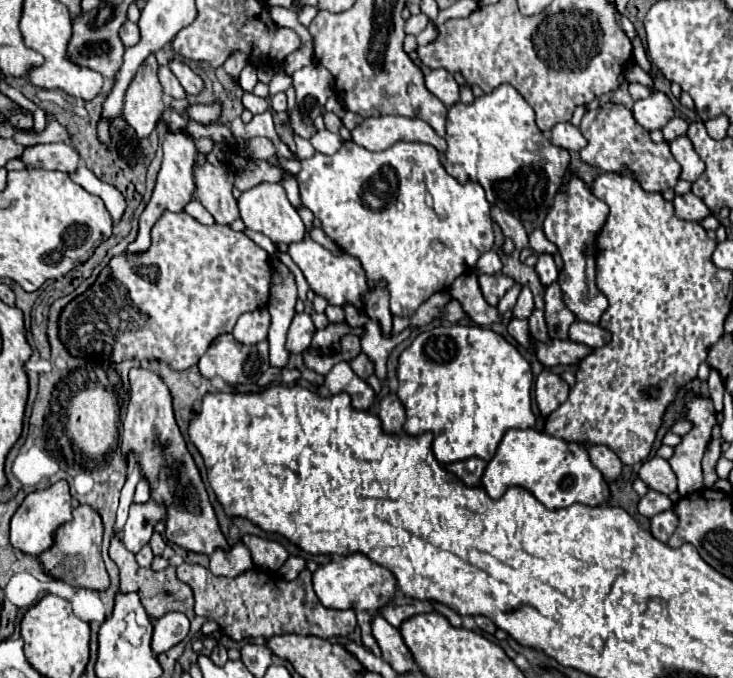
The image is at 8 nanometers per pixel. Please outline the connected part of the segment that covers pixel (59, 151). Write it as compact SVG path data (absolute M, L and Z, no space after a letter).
M70 143L34 145L34 147L28 147L20 159L30 167L66 171L66 173L74 173L80 163L80 155Z

